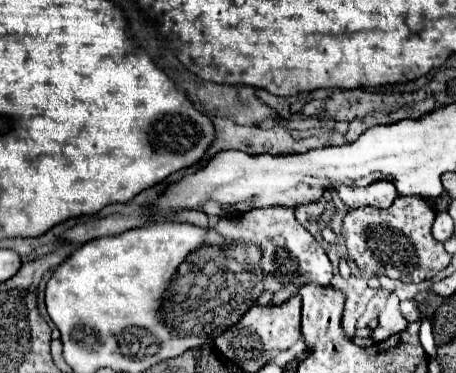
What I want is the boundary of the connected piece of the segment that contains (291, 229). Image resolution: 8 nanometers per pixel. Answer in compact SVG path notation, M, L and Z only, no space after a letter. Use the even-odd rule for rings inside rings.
M266 207L266 209L250 209L246 213L224 217L214 229L232 241L254 241L262 245L262 271L264 271L264 291L278 293L286 285L330 285L332 279L332 263L320 243L296 221L294 209Z

